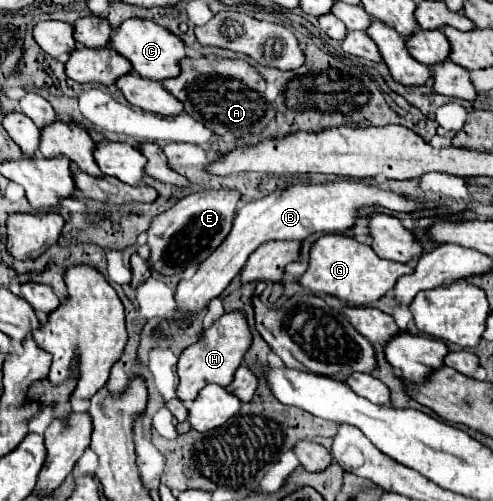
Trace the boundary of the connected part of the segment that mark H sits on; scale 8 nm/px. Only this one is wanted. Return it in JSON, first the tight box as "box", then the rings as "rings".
{"box":[177,310,253,402],"rings":[[[235,310],[235,312],[227,312],[223,314],[211,328],[203,330],[201,338],[191,344],[189,348],[185,348],[179,356],[179,364],[177,364],[177,374],[179,374],[179,388],[177,388],[177,396],[183,402],[195,400],[197,394],[201,392],[201,388],[205,388],[207,384],[219,384],[219,386],[229,386],[229,382],[235,376],[235,370],[241,366],[245,352],[249,350],[253,342],[253,334],[249,330],[245,312]]]}

